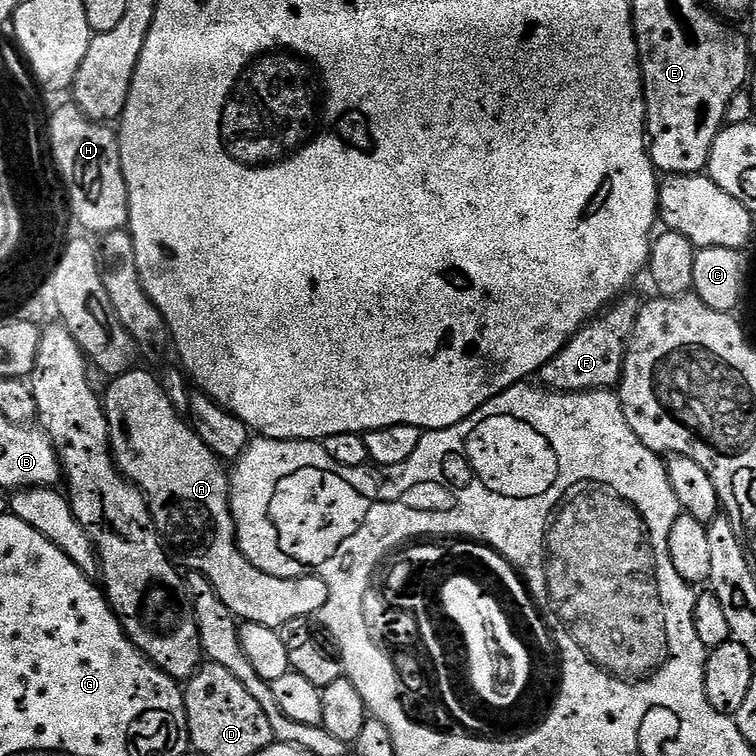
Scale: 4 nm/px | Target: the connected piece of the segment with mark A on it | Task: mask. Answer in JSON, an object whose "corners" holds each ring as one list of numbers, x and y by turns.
{"corners":[[140,371,127,372,109,383,112,385,108,393,102,396,104,417,108,423,108,437,112,443,112,458,116,461,116,467,147,496,152,523,174,556,176,551,175,559,185,569,202,573,210,586,214,586,218,598,226,602,237,621,284,630,287,624,295,620,304,620,315,612,316,615,323,613,328,605,328,587,322,577,305,574,299,580,278,578,258,570,258,566,254,566,254,562,242,554,236,541,236,527,228,497,230,476,225,465,212,453,210,446,198,438,191,423,174,410,170,398,166,398,163,383,157,377,155,380,150,373]]}

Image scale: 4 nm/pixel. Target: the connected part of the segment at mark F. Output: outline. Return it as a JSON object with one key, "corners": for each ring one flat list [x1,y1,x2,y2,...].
{"corners":[[625,295,604,309,576,335,566,342,566,346,538,373,538,380,543,387,554,392,595,392,612,390,620,383,620,374,624,365,624,351,628,349,628,339,634,330,640,304,634,297]]}

